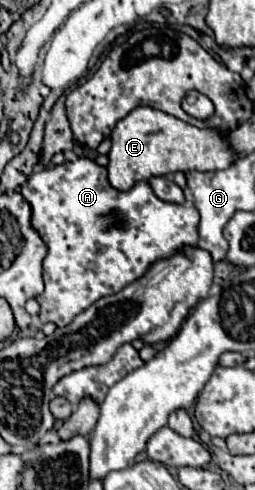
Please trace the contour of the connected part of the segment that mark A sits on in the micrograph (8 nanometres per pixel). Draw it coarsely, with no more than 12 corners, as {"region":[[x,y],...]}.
{"region":[[86,157],[20,193],[48,247],[38,319],[198,245],[192,203],[116,191]]}

